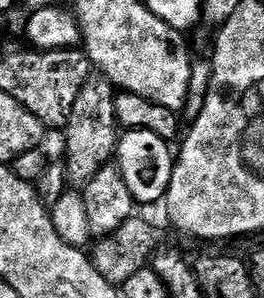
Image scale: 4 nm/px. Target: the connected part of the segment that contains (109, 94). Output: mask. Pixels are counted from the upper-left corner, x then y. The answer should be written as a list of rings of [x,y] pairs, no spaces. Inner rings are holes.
[[[93,75],[81,87],[77,103],[73,103],[71,116],[65,122],[67,129],[67,167],[68,182],[75,187],[86,186],[97,171],[112,164],[119,148],[121,126],[117,117],[116,86],[104,75]]]

